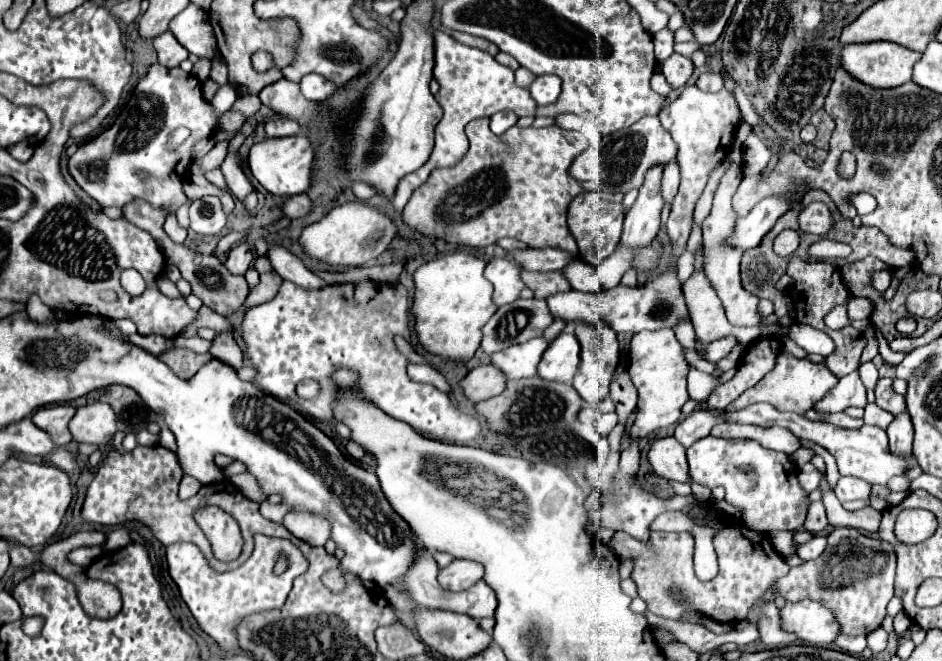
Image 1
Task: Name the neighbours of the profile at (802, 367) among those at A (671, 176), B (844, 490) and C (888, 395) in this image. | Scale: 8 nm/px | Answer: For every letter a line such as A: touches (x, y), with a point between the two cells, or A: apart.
A: apart
B: apart
C: apart

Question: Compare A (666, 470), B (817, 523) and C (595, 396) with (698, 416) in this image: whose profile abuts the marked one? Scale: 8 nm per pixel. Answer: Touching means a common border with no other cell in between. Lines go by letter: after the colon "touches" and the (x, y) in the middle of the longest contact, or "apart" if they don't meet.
A: touches (678, 440)
B: apart
C: apart

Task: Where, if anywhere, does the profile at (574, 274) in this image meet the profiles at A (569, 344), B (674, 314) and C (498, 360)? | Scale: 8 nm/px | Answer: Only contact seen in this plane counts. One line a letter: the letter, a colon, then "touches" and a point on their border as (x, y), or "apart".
A: apart
B: touches (587, 292)
C: apart

